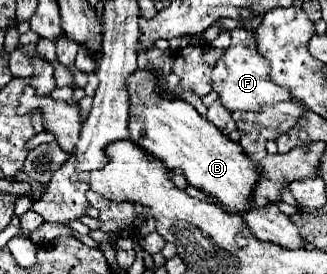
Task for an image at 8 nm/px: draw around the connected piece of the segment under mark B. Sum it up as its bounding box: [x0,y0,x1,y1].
[129,70,259,214]

